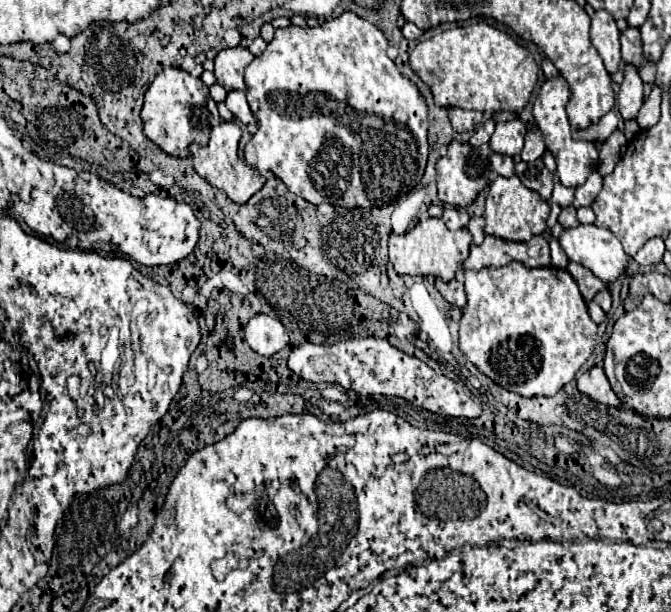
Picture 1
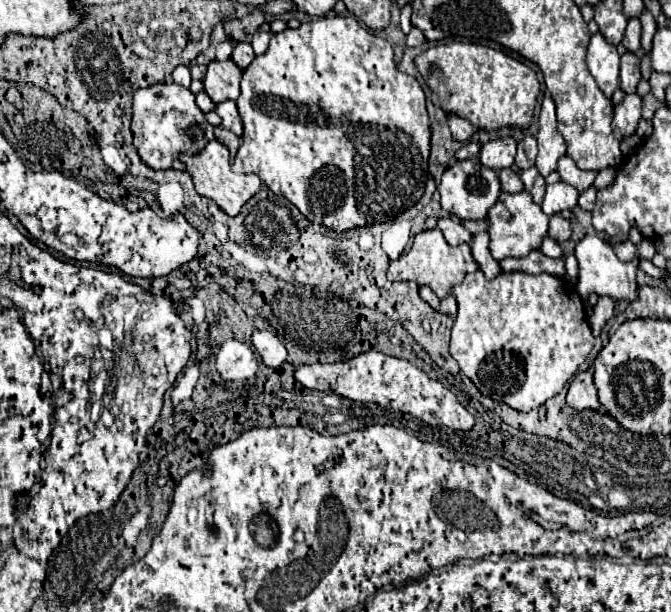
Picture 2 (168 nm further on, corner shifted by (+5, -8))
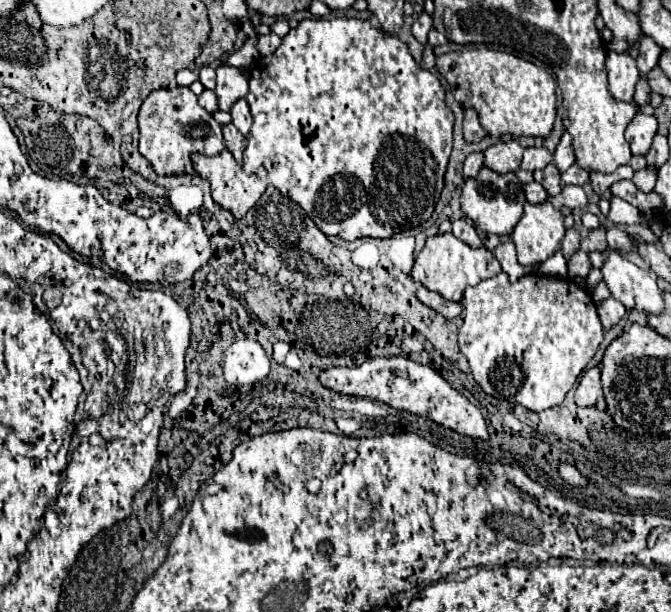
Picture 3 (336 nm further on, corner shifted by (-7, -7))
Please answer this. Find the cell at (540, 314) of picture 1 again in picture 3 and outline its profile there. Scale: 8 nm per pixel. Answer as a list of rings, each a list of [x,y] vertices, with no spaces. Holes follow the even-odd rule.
[[[498,273],[468,287],[462,303],[464,323],[460,327],[460,351],[466,355],[476,383],[488,395],[518,403],[528,411],[546,411],[560,405],[604,339],[604,329],[590,293],[568,277],[530,273],[510,283],[508,275]]]

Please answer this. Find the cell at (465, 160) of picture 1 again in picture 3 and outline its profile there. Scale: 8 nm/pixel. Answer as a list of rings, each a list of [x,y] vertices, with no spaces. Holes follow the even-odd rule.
[[[482,167],[478,177],[466,179],[462,185],[462,195],[460,195],[460,205],[462,211],[474,221],[474,225],[482,231],[496,233],[496,235],[510,235],[512,227],[516,225],[516,219],[522,215],[522,205],[524,205],[524,189],[522,183],[518,181],[516,173],[506,173],[498,175],[496,171]]]

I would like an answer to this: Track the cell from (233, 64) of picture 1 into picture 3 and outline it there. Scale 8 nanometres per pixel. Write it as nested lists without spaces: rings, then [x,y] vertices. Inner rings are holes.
[[[220,65],[216,69],[216,95],[222,111],[230,111],[230,107],[246,97],[248,93],[248,77],[242,69],[230,67],[230,65]]]

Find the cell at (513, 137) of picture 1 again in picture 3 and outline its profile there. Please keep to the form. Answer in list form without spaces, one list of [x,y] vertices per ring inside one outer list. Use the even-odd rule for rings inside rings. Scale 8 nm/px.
[[[506,139],[484,151],[484,165],[500,175],[506,175],[510,171],[518,171],[522,163],[522,153],[524,147],[516,139]]]

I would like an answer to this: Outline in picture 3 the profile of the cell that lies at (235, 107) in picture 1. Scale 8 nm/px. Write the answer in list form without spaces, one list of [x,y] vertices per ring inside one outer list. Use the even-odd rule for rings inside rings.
[[[238,99],[234,103],[234,107],[230,109],[230,113],[232,113],[232,119],[234,119],[232,123],[238,127],[238,131],[242,135],[248,135],[250,133],[250,125],[252,125],[252,115],[250,115],[246,99]]]

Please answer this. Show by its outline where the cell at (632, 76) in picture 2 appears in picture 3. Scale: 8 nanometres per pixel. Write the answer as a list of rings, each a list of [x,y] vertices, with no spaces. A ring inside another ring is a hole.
[[[640,75],[638,83],[636,83],[636,93],[634,93],[634,103],[636,105],[646,105],[650,99],[650,85],[646,75]]]

